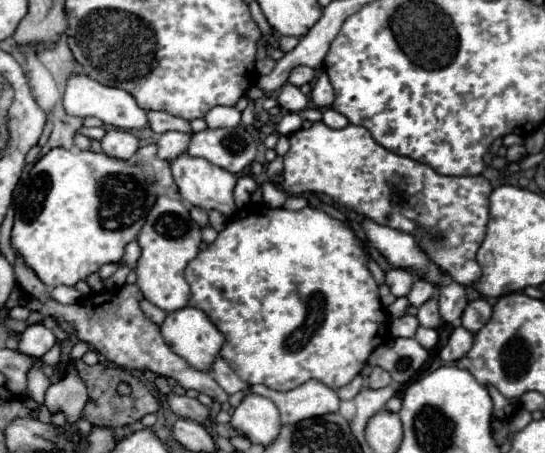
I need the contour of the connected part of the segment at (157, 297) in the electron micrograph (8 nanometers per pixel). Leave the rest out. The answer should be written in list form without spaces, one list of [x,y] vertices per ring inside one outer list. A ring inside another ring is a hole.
[[[159,196],[155,206],[149,210],[137,240],[141,246],[141,258],[137,262],[135,274],[143,296],[165,312],[185,308],[189,302],[189,284],[183,278],[183,270],[199,254],[201,246],[201,230],[191,220],[187,208],[179,200]]]

